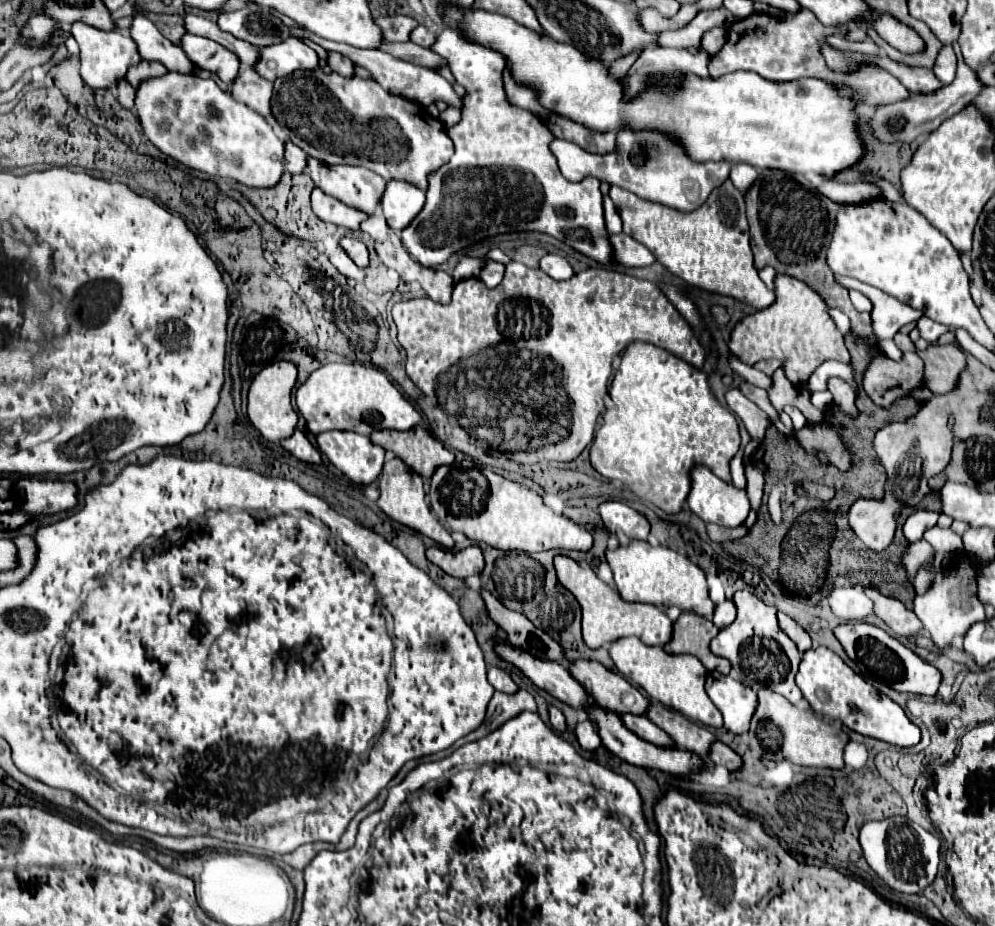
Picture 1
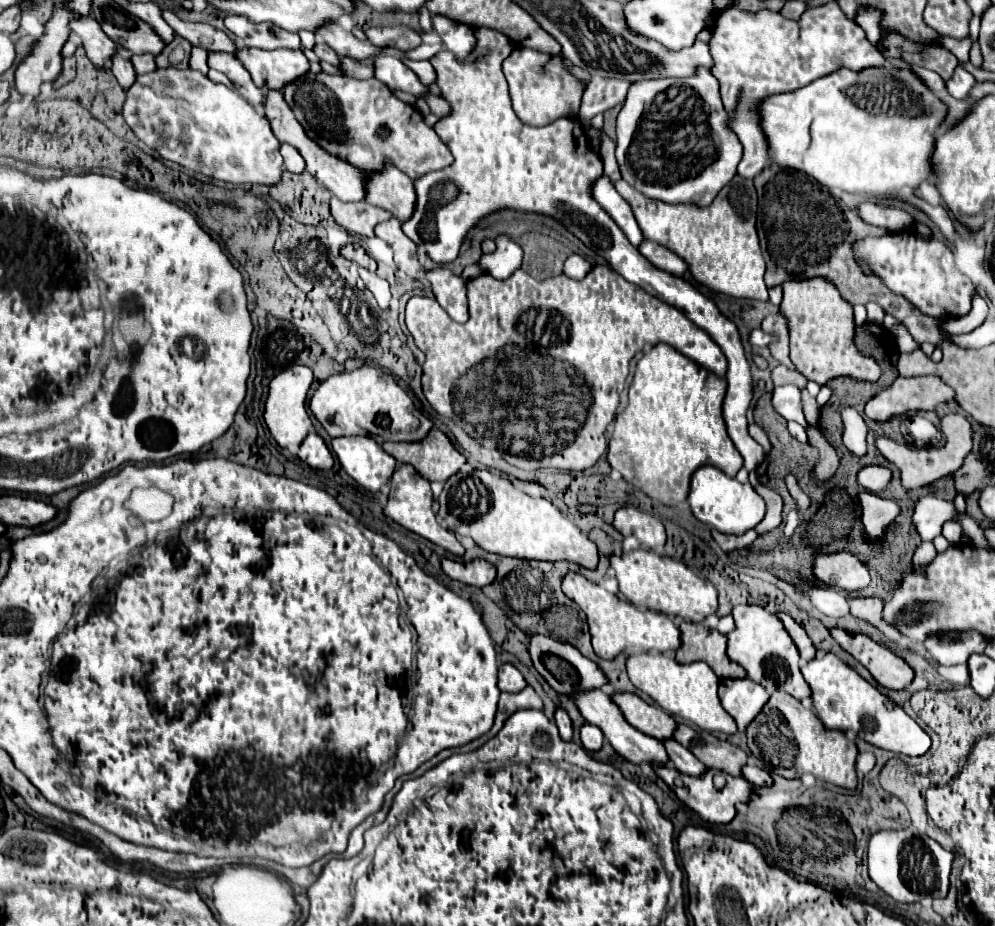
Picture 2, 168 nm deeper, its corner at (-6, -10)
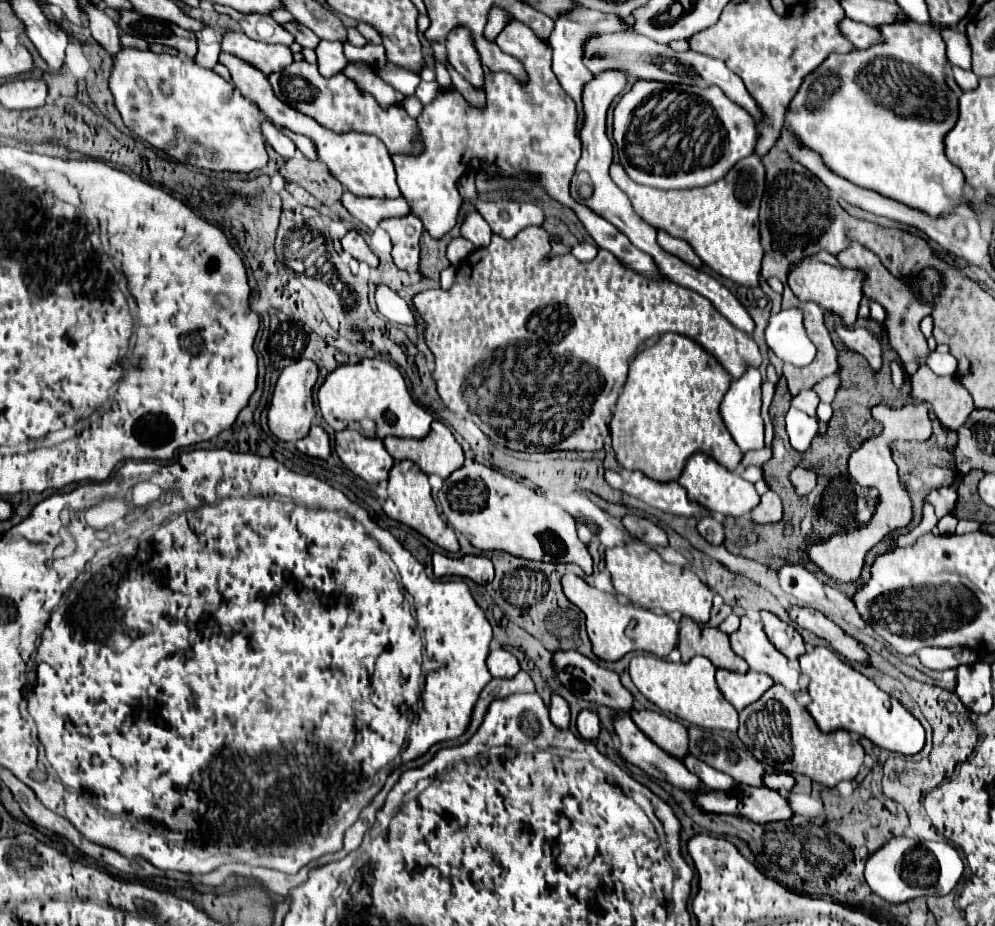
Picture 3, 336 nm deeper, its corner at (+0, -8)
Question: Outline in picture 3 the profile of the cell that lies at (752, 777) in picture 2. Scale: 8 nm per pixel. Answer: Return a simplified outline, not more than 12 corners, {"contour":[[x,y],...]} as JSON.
{"contour":[[764,774],[762,782],[772,790],[790,790],[790,774]]}

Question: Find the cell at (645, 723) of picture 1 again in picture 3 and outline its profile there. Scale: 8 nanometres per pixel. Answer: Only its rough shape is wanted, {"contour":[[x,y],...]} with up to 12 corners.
{"contour":[[698,758],[682,762],[710,790],[734,790],[730,776],[714,770]]}

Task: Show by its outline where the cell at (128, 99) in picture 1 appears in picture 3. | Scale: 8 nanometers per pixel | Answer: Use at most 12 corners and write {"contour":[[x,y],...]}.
{"contour":[[80,4],[92,38],[114,58],[118,26],[98,6]]}

